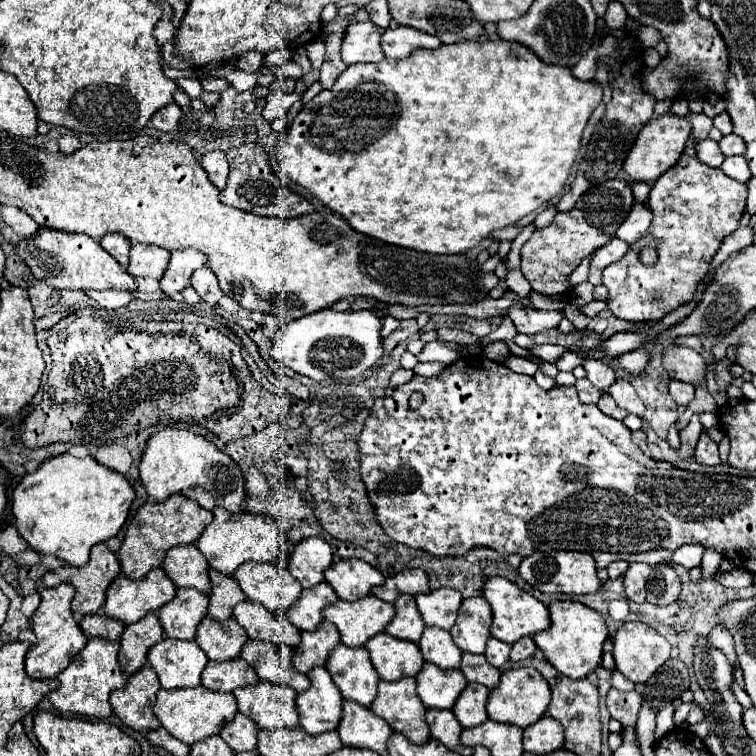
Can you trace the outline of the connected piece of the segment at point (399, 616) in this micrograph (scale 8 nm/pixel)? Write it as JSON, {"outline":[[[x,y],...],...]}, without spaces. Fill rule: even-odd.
{"outline":[[[401,594],[401,598],[397,598],[397,602],[395,602],[395,610],[397,610],[397,614],[389,622],[385,632],[395,638],[401,638],[401,640],[419,642],[419,638],[425,630],[425,622],[417,610],[415,598],[409,594]]]}

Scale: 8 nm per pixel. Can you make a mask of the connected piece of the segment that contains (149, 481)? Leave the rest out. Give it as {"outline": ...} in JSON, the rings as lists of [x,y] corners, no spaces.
{"outline":[[[167,428],[151,436],[139,464],[139,478],[143,480],[147,494],[157,502],[165,502],[171,494],[181,494],[195,500],[205,510],[223,506],[237,514],[243,512],[241,502],[247,498],[241,468],[211,440],[189,430]]]}

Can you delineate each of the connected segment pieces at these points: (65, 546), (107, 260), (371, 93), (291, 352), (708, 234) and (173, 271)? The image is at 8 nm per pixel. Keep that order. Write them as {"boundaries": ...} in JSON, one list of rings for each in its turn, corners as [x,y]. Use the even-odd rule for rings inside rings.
{"boundaries":[[[[61,454],[43,462],[37,472],[23,476],[19,486],[13,490],[13,514],[17,518],[17,530],[27,540],[27,544],[39,554],[53,554],[71,566],[83,566],[89,562],[89,552],[95,544],[105,542],[121,530],[129,516],[129,508],[135,500],[135,490],[123,474],[101,466],[91,456],[75,458],[71,454]]],[[[47,226],[39,228],[31,238],[23,238],[15,244],[15,252],[29,264],[37,278],[43,278],[45,284],[63,290],[135,290],[137,284],[115,258],[103,250],[99,240],[87,234],[73,234],[61,230],[49,230]]],[[[479,38],[461,40],[455,44],[443,44],[437,50],[415,50],[409,58],[385,58],[377,64],[353,64],[333,84],[331,90],[321,90],[303,110],[295,116],[289,132],[277,142],[277,160],[287,176],[305,186],[327,208],[347,218],[347,222],[371,238],[387,244],[429,252],[429,254],[463,254],[475,248],[493,230],[517,224],[523,216],[547,206],[555,196],[563,194],[571,166],[581,150],[583,128],[591,112],[603,98],[603,84],[595,80],[579,80],[569,66],[545,66],[537,54],[519,42],[503,38]]],[[[325,308],[279,328],[273,338],[271,356],[297,374],[307,374],[317,382],[331,378],[357,378],[383,356],[381,328],[381,318],[371,310],[335,312]]],[[[683,154],[681,160],[665,172],[651,188],[647,206],[653,214],[653,222],[649,226],[647,236],[643,236],[639,242],[629,246],[629,252],[613,262],[613,266],[607,266],[603,270],[603,284],[609,290],[607,296],[607,308],[623,320],[629,322],[657,322],[665,314],[669,314],[673,308],[689,302],[693,298],[693,292],[699,284],[699,280],[705,276],[709,262],[713,254],[717,252],[721,240],[735,232],[739,228],[739,218],[745,212],[745,198],[747,198],[747,186],[729,178],[721,168],[709,168],[703,162],[699,162],[695,156]],[[643,248],[655,248],[657,250],[657,262],[647,266],[641,262],[639,254]]],[[[175,250],[175,252],[171,252],[169,268],[167,268],[165,276],[161,278],[161,290],[167,296],[183,292],[183,288],[191,286],[193,270],[199,270],[203,266],[207,266],[207,258],[205,258],[205,254],[201,254],[197,250]]]]}

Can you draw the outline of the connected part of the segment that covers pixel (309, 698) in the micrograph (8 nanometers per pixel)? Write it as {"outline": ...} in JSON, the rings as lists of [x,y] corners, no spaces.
{"outline":[[[327,668],[309,672],[311,688],[297,696],[297,710],[301,728],[309,734],[323,734],[337,728],[341,722],[343,696],[331,680]]]}

